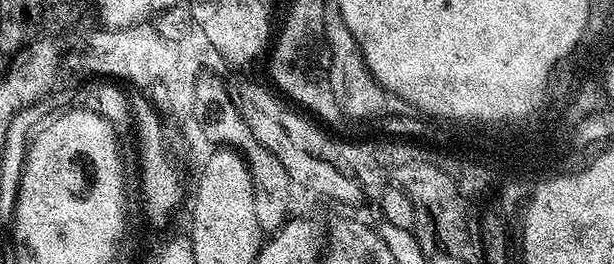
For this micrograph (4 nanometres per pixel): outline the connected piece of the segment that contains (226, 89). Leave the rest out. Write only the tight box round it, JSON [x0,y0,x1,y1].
[196,74,292,236]

